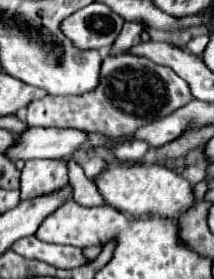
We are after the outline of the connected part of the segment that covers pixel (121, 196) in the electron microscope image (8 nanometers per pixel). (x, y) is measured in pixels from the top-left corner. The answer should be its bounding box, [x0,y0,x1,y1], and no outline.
[94,161,194,217]

